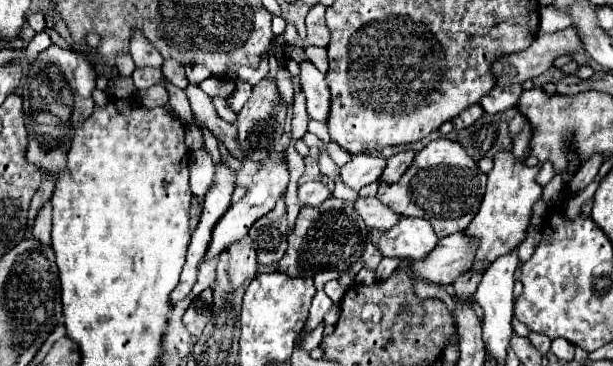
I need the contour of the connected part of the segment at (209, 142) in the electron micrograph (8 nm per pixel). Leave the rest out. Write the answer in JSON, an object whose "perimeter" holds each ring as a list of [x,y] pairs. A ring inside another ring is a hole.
{"perimeter":[[[194,119],[194,125],[197,125],[202,129],[204,138],[204,147],[211,154],[213,164],[215,167],[217,167],[220,165],[220,158],[221,158],[217,139],[207,128],[204,128],[204,126],[200,126],[200,124],[201,123],[197,119]]]}

